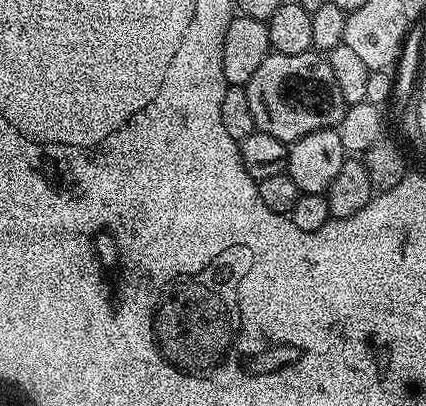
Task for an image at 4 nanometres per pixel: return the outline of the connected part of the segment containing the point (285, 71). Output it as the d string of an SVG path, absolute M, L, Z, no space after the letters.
M309 51L302 55L269 53L266 59L262 59L258 71L254 71L254 75L250 75L246 88L250 112L257 130L266 135L274 135L274 139L285 143L302 139L314 131L333 128L339 125L340 120L344 118L346 106L342 99L342 91L338 91L338 83L334 79L334 73L330 71L327 56L316 51Z

